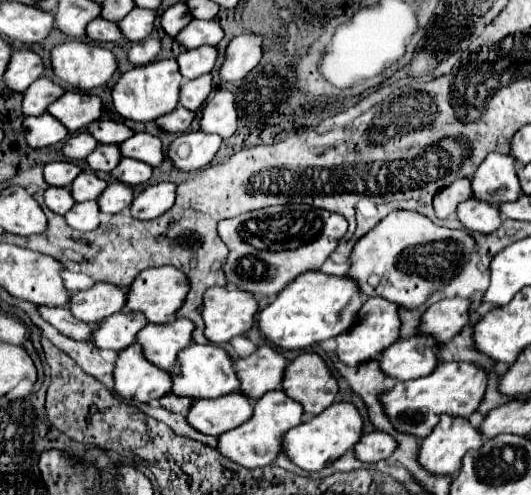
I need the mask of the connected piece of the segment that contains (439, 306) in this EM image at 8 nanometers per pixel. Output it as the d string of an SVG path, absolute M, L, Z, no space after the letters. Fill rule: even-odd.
M446 298L432 304L420 324L422 334L432 334L438 344L452 340L464 326L470 324L470 298Z

